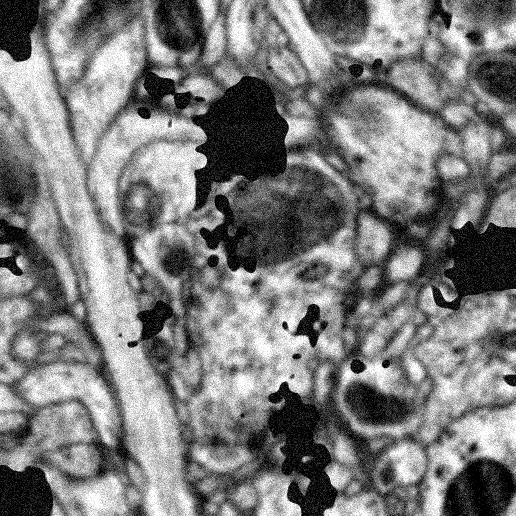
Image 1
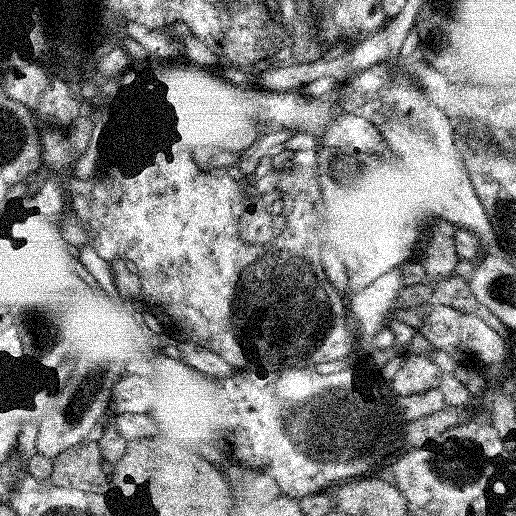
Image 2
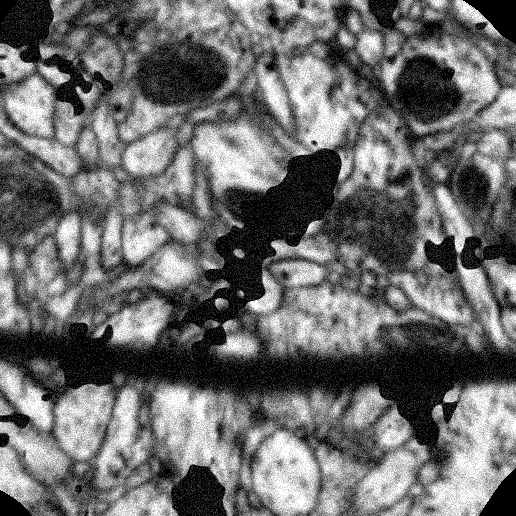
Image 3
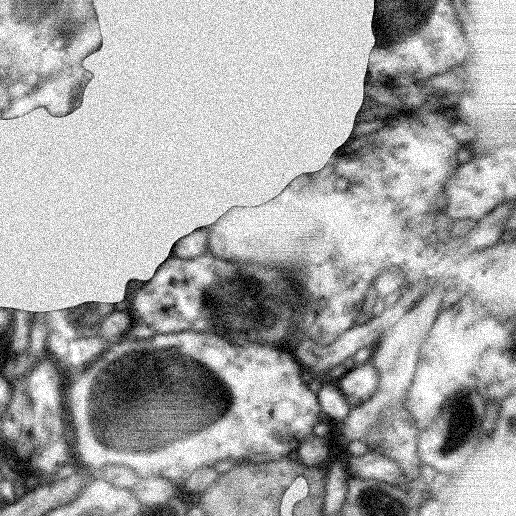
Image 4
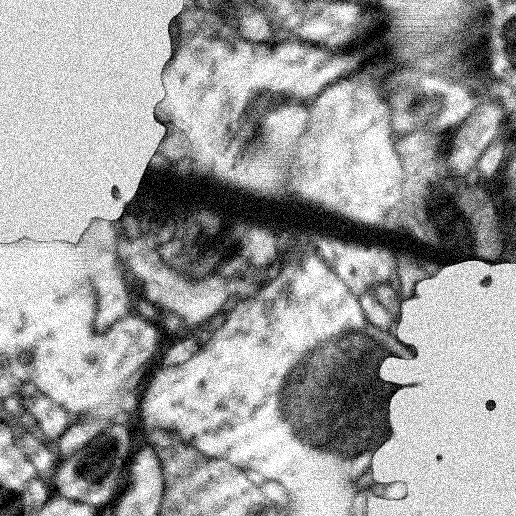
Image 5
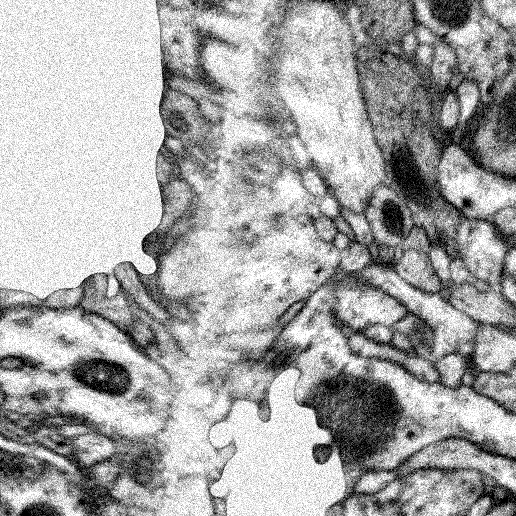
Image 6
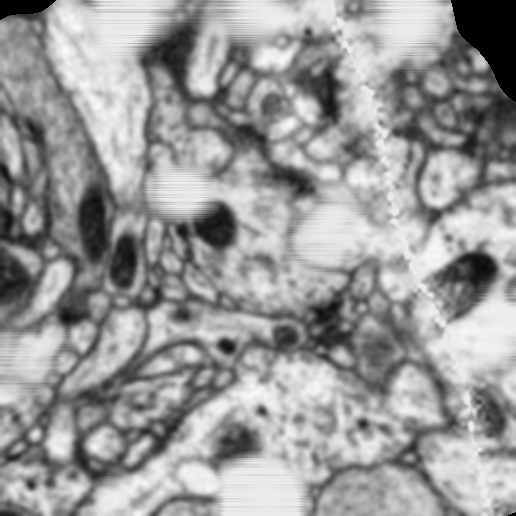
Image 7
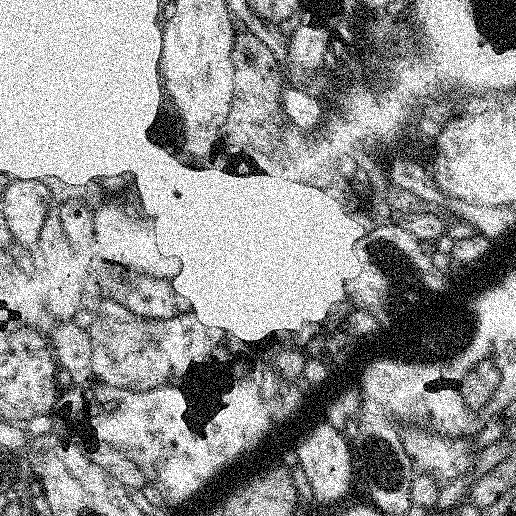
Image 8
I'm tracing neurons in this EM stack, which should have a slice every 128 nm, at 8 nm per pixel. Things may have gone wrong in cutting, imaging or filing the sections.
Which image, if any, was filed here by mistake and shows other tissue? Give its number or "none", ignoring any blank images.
3

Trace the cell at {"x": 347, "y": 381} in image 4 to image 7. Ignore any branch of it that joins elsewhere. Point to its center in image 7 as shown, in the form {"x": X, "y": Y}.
{"x": 454, "y": 304}

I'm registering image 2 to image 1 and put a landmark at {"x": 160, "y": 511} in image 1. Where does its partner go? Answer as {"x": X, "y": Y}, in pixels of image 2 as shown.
{"x": 94, "y": 54}

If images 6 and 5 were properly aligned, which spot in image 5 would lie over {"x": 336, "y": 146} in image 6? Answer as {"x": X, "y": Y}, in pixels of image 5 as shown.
{"x": 331, "y": 155}

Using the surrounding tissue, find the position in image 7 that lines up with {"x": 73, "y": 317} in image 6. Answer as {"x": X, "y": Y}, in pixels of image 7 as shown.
{"x": 447, "y": 223}

